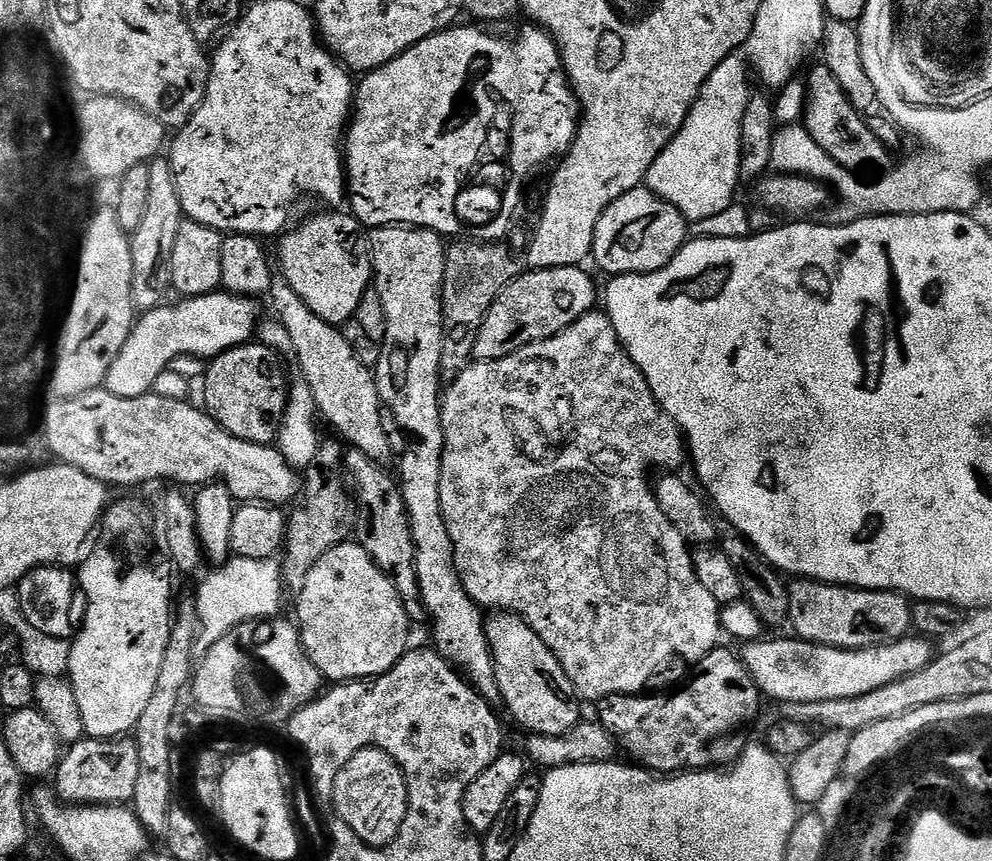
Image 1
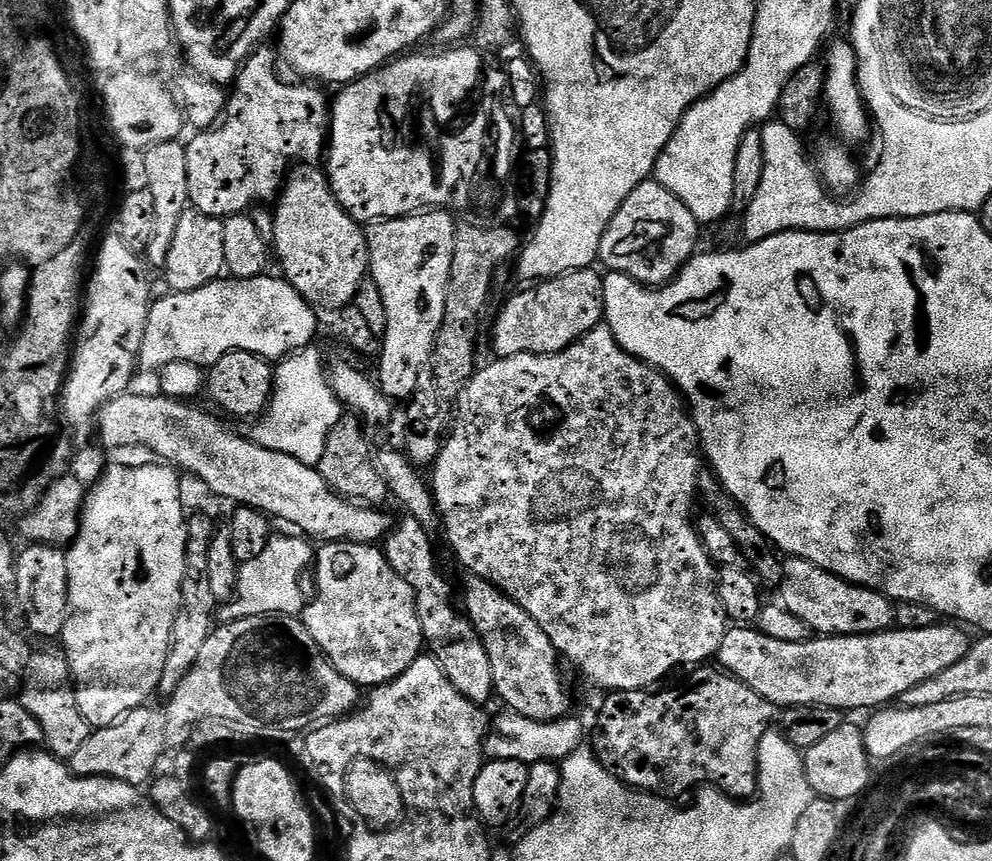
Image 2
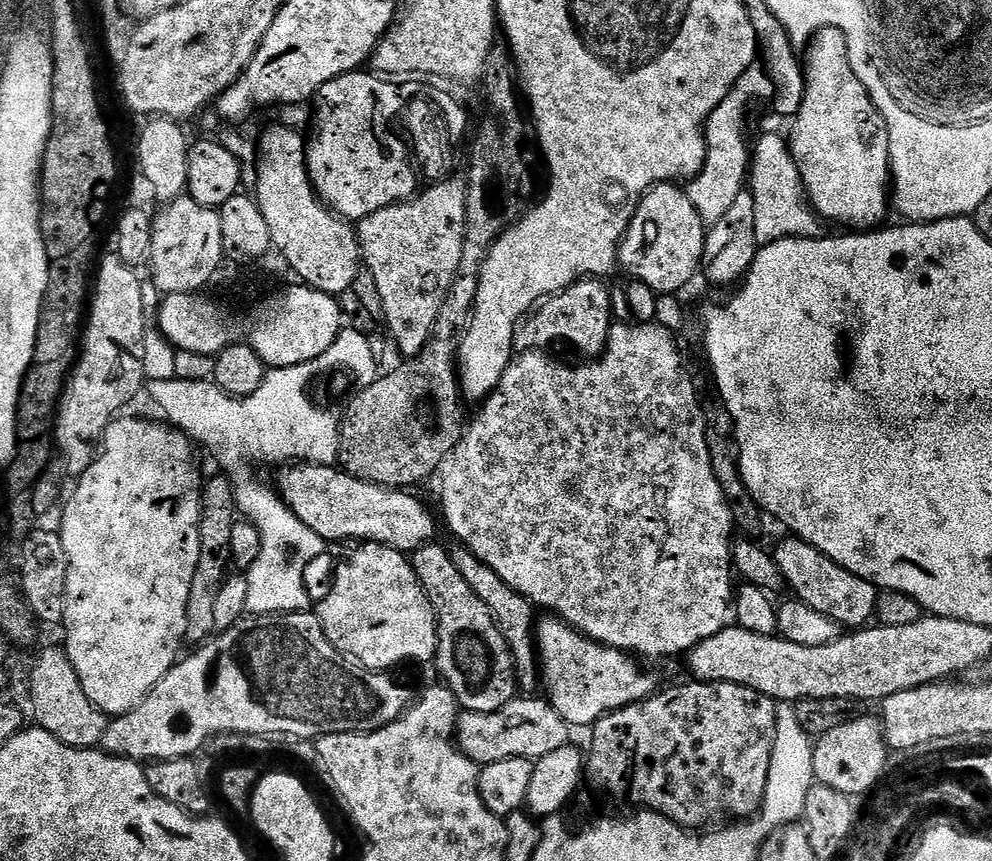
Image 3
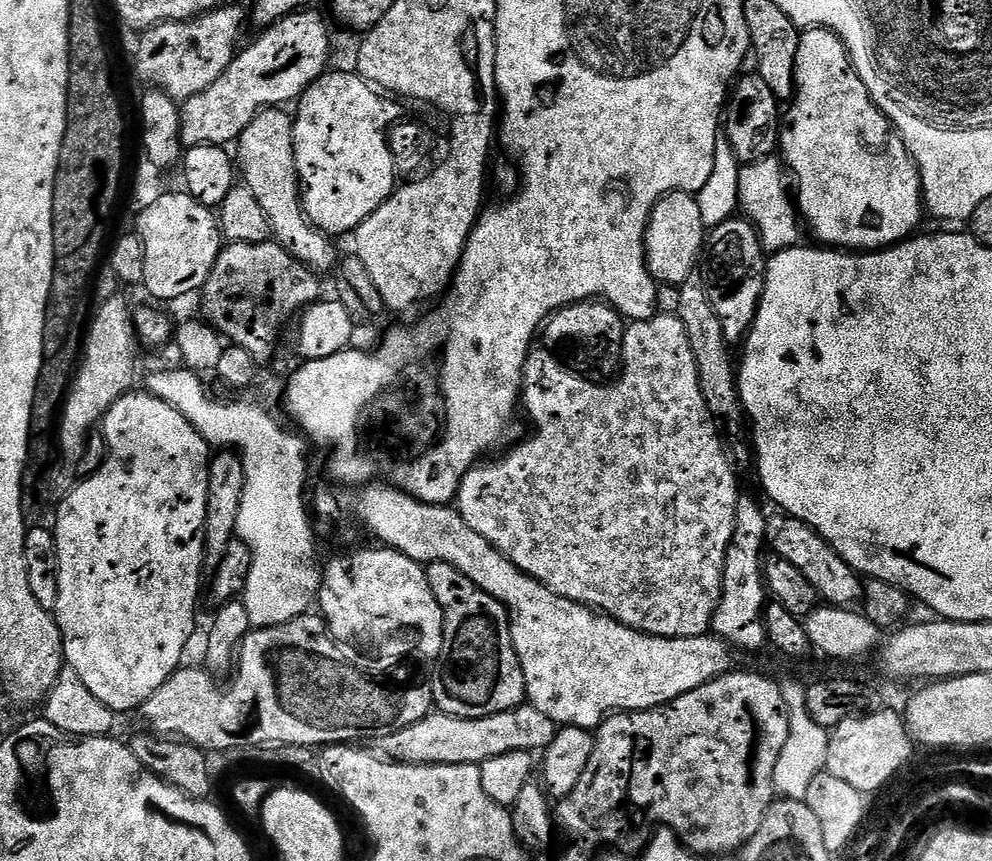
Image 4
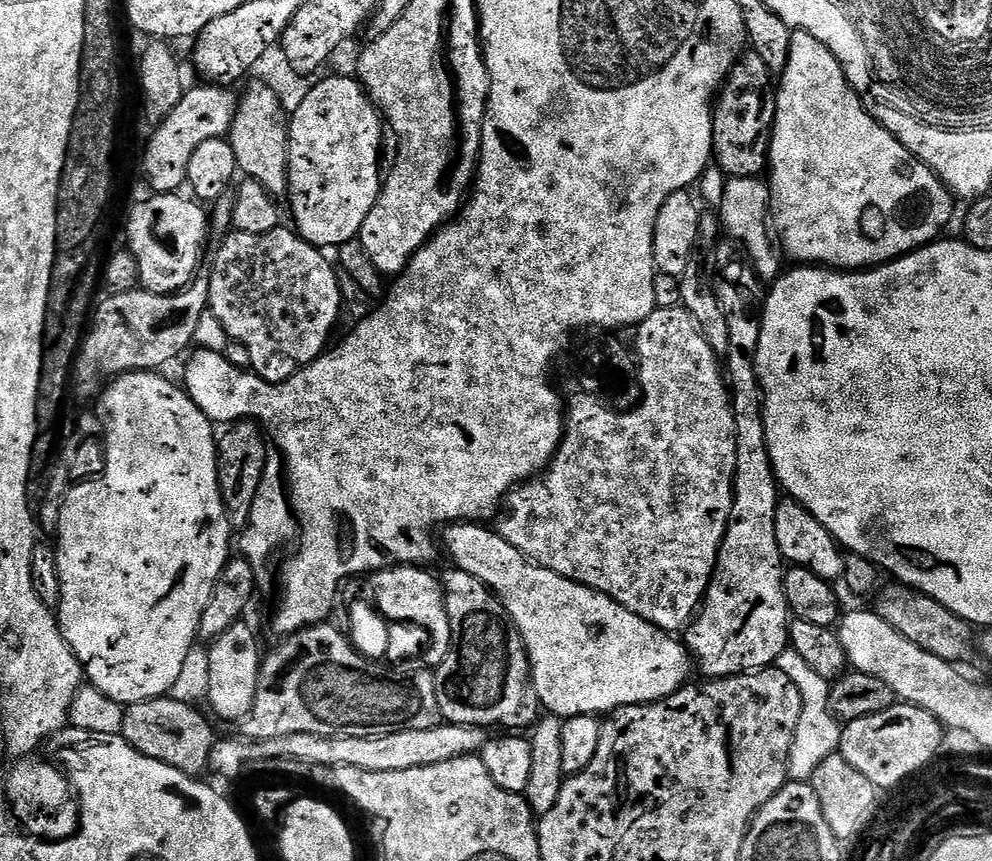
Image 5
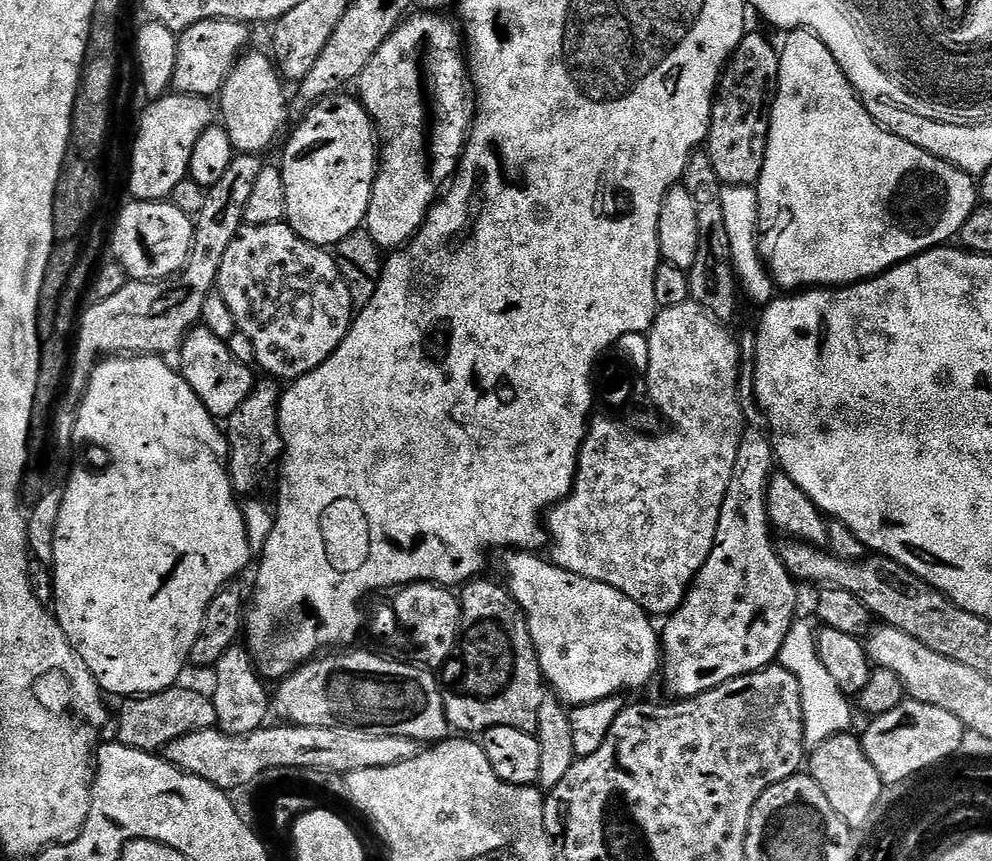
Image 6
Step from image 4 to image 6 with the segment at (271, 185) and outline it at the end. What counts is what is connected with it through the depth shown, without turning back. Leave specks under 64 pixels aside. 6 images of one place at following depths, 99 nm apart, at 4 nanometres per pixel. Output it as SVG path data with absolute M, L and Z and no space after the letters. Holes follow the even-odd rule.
M248 50L233 64L218 97L218 116L228 132L237 153L255 157L276 140L284 119L288 116L288 100L284 97L285 85L275 63L267 55ZM281 84L281 85L280 85ZM220 103L220 104L219 104Z

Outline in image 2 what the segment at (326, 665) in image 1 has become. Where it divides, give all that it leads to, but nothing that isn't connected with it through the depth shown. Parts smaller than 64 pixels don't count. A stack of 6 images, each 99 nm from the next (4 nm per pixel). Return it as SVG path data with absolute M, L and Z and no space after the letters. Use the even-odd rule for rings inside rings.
M324 542L321 543L319 547L314 556L314 572L316 568L316 597L314 597L313 600L311 597L311 599L305 603L302 613L306 630L310 630L310 634L314 634L314 642L318 642L318 646L324 651L324 657L327 658L343 676L350 678L350 682L361 686L379 686L388 683L389 680L398 678L421 656L426 648L424 635L422 634L422 622L418 618L418 606L416 605L414 590L410 590L406 578L402 578L394 570L394 566L390 566L390 562L384 557L383 551L381 551L379 547L371 544L354 544L351 542Z

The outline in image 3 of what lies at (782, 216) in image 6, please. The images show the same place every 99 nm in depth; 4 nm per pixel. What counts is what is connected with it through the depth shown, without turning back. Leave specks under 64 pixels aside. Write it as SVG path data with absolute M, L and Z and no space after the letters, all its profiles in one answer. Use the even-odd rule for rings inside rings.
M824 28L816 33L807 45L808 61L803 61L805 97L801 109L791 121L790 147L792 157L800 171L808 199L816 215L825 221L833 220L844 230L876 230L885 223L884 215L890 212L890 142L888 125L883 111L874 106L866 87L858 80L850 66L846 38L842 30Z

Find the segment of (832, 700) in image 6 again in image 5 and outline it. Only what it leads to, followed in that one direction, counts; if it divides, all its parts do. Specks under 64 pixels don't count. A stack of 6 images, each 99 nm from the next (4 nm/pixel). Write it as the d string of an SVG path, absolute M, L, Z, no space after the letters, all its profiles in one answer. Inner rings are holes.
M786 650L776 659L775 667L780 668L782 674L786 674L786 678L790 678L790 682L794 682L794 686L798 686L798 694L802 694L802 714L798 718L798 730L794 734L794 742L790 746L788 774L793 781L808 782L811 781L814 770L818 770L818 766L822 766L822 762L826 762L826 758L830 758L839 753L842 724L841 721L836 718L835 714L833 714L829 704L829 681L824 680L822 674L816 673L816 671L807 664L806 658L802 658L802 654Z

